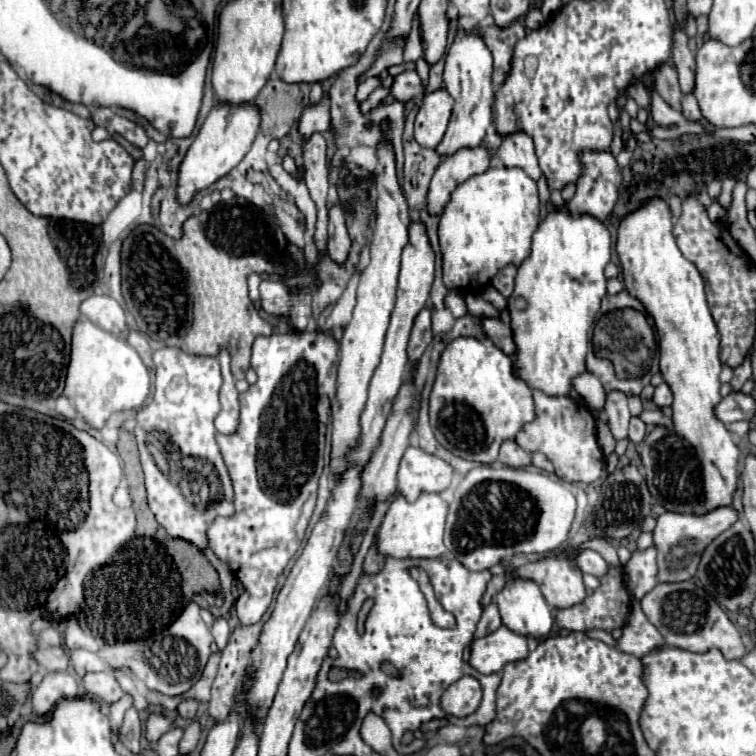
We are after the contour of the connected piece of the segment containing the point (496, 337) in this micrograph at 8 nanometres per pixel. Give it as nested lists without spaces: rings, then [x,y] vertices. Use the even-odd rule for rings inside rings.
[[[484,318],[482,328],[484,328],[486,336],[488,336],[496,346],[500,346],[500,350],[504,350],[504,354],[508,354],[508,356],[512,356],[512,358],[516,356],[514,338],[510,340],[510,326],[502,324],[498,318]]]

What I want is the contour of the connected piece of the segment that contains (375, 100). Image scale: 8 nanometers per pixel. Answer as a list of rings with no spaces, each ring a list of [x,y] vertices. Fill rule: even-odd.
[[[384,86],[376,88],[376,90],[366,98],[366,102],[360,106],[360,108],[362,108],[362,112],[368,112],[368,110],[370,110],[370,108],[374,108],[376,104],[380,104],[386,96],[390,96],[390,88],[384,88]]]

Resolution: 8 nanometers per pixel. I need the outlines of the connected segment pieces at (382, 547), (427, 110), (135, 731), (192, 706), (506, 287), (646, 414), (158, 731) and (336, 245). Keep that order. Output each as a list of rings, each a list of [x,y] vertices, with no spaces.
[[[420,494],[416,502],[408,502],[404,496],[396,498],[388,508],[382,526],[378,530],[378,552],[394,558],[440,558],[446,554],[444,526],[448,504],[440,494]]]
[[[436,90],[424,96],[422,106],[416,114],[414,136],[424,148],[436,148],[446,132],[454,100],[446,90]]]
[[[130,708],[124,716],[124,724],[120,728],[120,742],[134,754],[140,754],[142,752],[142,746],[140,746],[140,736],[142,736],[142,722],[140,722],[140,716],[138,716],[138,710],[136,708]]]
[[[184,700],[180,706],[178,706],[178,714],[184,718],[184,720],[194,720],[196,718],[196,710],[198,710],[198,704],[194,700]]]
[[[504,266],[502,270],[498,270],[498,274],[492,278],[492,286],[502,294],[502,296],[510,296],[514,290],[514,276],[516,276],[516,266]]]
[[[660,409],[644,410],[641,413],[640,418],[646,425],[661,425],[668,426],[668,428],[672,426],[671,417],[664,415]]]
[[[152,714],[150,720],[148,720],[148,724],[146,724],[146,738],[148,738],[152,744],[156,744],[158,738],[160,738],[164,732],[168,732],[170,728],[172,728],[172,722],[170,722],[168,718],[164,718],[164,716],[160,716],[160,714]]]
[[[336,204],[330,208],[330,222],[328,222],[328,252],[334,262],[344,262],[350,250],[350,238],[344,224],[342,208]]]

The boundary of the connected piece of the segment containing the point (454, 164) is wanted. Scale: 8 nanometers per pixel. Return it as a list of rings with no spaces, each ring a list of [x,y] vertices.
[[[484,146],[462,148],[452,156],[446,156],[428,188],[428,210],[430,214],[440,214],[452,194],[452,190],[466,182],[474,174],[482,174],[490,168],[490,152]]]

